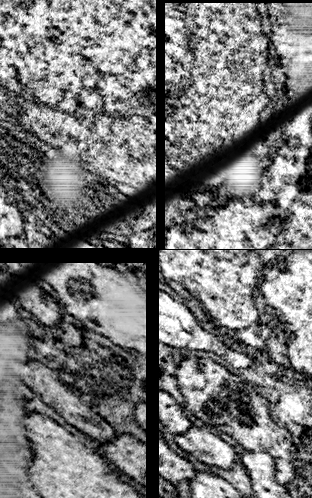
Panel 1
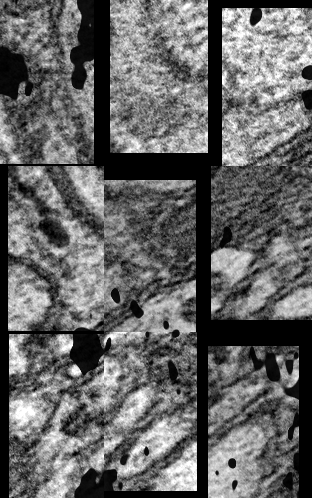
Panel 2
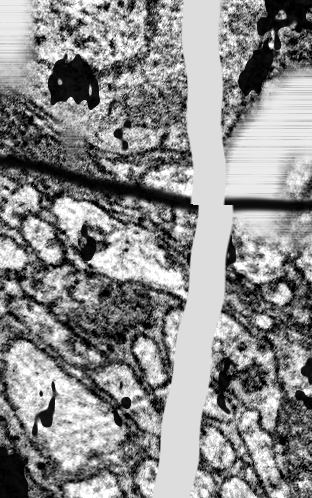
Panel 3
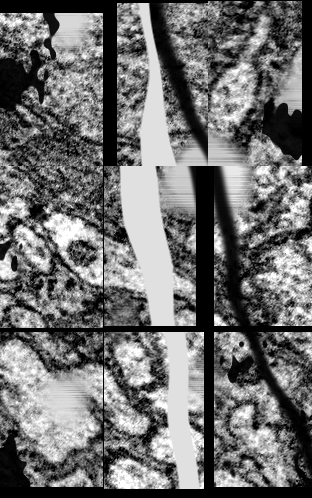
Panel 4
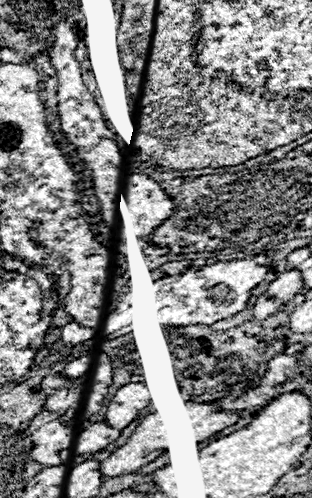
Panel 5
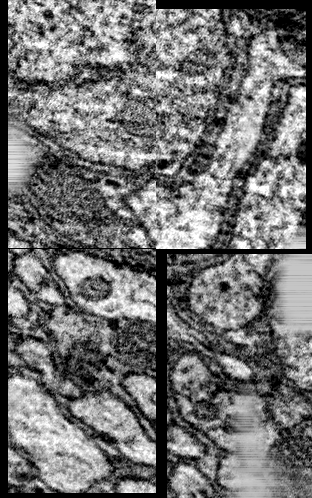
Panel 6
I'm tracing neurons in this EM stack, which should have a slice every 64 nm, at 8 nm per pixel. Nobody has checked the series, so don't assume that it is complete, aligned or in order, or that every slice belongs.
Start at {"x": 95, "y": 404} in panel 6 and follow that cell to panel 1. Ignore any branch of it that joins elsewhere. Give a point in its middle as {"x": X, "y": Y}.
{"x": 134, "y": 458}

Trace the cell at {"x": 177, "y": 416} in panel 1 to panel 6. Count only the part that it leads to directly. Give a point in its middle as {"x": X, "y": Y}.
{"x": 150, "y": 395}

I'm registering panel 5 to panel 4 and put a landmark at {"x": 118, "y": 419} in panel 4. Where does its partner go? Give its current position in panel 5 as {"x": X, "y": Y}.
{"x": 124, "y": 464}

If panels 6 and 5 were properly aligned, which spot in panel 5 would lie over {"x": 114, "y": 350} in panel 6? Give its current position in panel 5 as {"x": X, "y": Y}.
{"x": 201, "y": 354}

